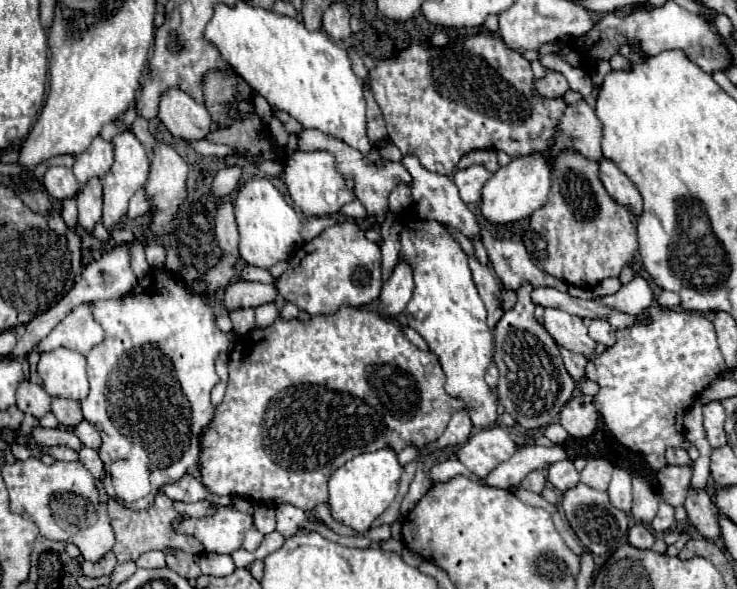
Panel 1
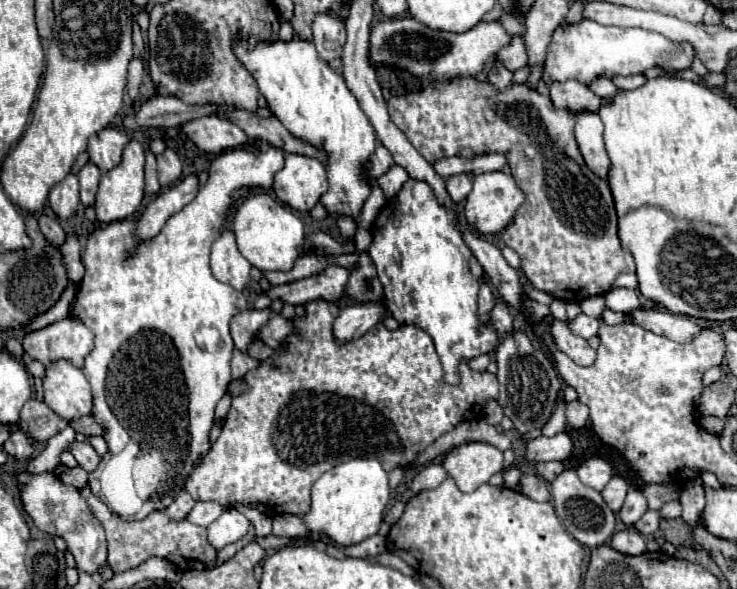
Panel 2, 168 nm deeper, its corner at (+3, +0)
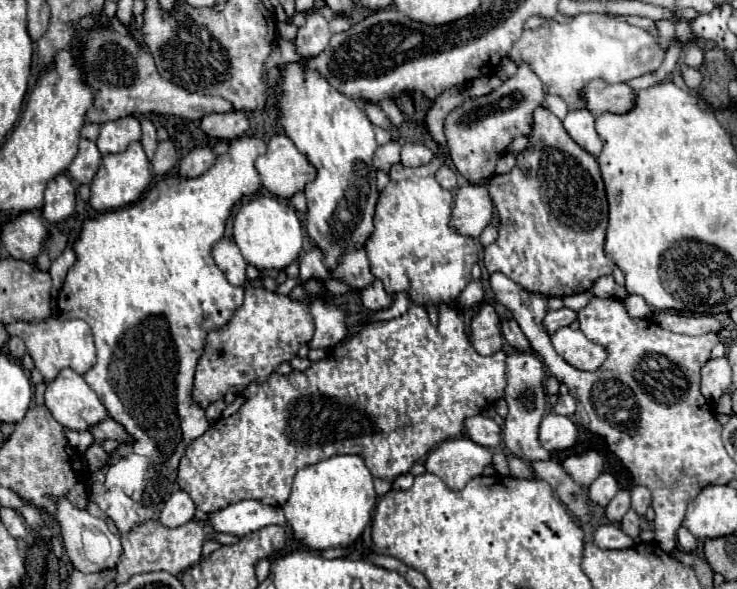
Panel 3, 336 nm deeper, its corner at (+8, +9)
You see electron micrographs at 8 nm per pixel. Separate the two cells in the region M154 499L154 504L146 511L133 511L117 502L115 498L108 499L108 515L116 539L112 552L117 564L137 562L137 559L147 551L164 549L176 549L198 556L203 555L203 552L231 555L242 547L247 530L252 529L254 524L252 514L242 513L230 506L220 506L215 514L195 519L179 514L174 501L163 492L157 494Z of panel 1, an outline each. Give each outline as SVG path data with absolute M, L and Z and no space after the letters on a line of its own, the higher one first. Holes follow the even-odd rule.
M163 492L157 494L154 499L154 504L151 504L146 511L133 511L131 508L122 505L121 502L117 502L115 498L108 499L108 515L116 539L112 552L115 554L117 564L137 562L137 559L143 553L153 550L176 549L198 556L203 555L203 552L205 552L204 546L196 536L177 532L176 523L182 521L183 516L178 513L174 501L171 501Z
M220 506L209 517L195 519L183 516L175 528L181 534L196 536L206 553L231 555L242 547L246 532L252 529L253 524L252 514Z

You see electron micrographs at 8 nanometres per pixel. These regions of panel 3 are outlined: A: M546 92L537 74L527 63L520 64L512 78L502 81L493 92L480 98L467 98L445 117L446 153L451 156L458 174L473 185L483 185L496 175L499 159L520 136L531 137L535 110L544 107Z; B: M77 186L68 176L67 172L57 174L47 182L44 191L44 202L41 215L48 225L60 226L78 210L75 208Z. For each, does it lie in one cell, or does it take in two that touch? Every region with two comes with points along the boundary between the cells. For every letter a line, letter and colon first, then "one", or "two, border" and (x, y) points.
A: one
B: one

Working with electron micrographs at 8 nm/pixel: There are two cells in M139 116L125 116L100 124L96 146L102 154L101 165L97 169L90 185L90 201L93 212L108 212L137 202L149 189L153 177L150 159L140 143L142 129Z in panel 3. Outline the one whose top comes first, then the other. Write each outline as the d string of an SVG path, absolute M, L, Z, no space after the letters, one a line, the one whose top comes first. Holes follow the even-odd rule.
M125 116L100 124L96 146L102 155L124 152L132 142L141 141L142 129L139 116Z
M132 142L124 152L102 155L101 165L97 169L90 185L90 201L93 212L108 212L137 202L149 189L153 177L150 159L143 151L143 145Z

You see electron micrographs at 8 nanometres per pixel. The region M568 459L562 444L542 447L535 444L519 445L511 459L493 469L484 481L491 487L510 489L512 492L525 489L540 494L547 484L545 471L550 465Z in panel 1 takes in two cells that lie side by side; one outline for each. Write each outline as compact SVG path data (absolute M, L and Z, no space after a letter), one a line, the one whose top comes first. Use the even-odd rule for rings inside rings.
M535 444L519 445L511 459L493 469L484 481L491 487L510 489L519 484L531 471L548 470L550 465L568 459L562 444L553 444L551 447L542 447Z
M544 470L531 471L526 477L519 482L519 484L511 486L512 492L525 489L534 493L540 494L542 488L545 488L547 484L546 474Z

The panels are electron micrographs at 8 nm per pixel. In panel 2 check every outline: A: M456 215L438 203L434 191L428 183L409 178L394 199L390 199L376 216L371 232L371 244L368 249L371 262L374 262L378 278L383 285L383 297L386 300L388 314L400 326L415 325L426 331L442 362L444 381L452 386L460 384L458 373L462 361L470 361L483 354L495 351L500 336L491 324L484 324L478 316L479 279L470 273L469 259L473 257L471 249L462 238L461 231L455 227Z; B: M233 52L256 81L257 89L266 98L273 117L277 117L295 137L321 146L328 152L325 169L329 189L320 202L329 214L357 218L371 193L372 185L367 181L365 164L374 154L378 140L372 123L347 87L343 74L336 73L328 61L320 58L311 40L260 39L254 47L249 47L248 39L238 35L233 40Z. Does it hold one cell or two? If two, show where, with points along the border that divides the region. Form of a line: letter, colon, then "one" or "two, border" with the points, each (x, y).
A: one
B: one

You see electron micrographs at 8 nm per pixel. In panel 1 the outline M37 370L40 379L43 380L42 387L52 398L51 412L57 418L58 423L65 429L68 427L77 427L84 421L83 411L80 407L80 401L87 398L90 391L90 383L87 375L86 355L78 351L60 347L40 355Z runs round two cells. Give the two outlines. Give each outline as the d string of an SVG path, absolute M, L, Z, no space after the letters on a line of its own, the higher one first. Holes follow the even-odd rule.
M60 347L40 355L37 370L40 379L43 380L42 387L51 398L73 399L73 401L82 401L87 398L90 391L90 383L87 375L86 355L78 351Z
M52 398L51 412L57 418L58 423L65 429L68 427L77 427L84 421L83 411L80 402L73 399Z

